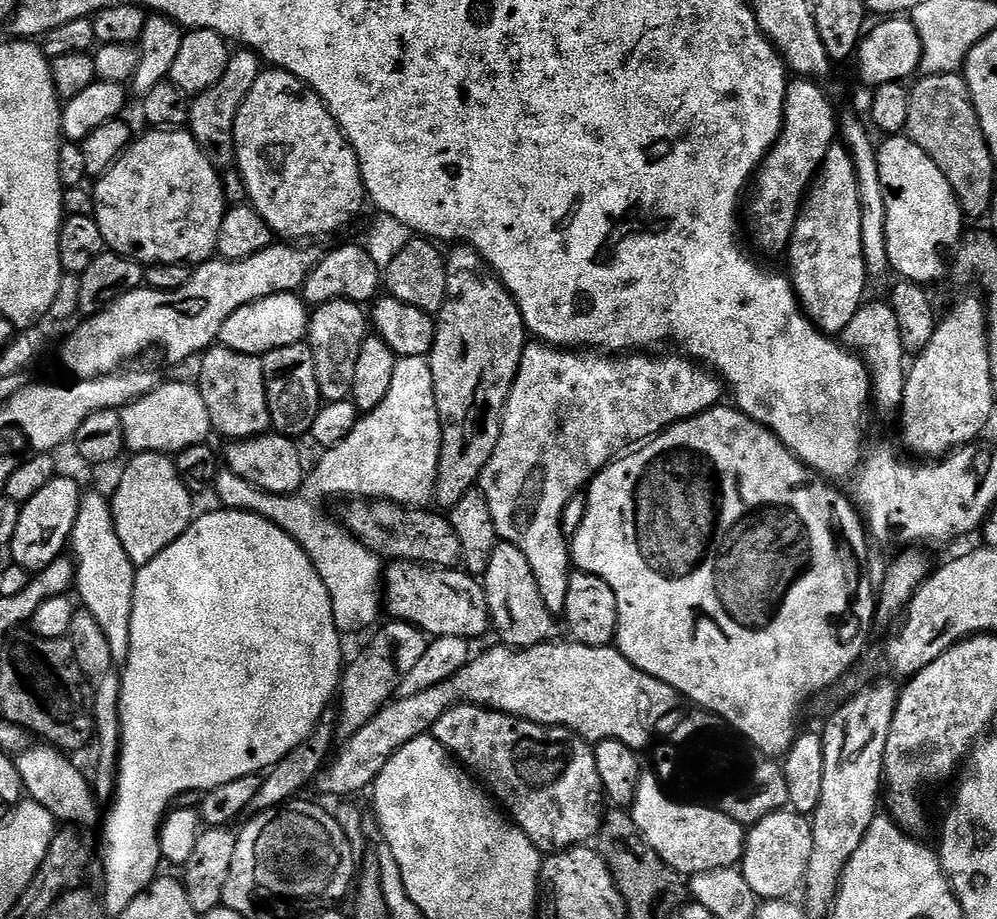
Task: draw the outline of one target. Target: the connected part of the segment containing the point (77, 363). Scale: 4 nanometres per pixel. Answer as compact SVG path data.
M276 242L273 243L271 248L262 250L258 254L254 254L250 258L245 260L221 260L219 258L209 259L207 262L199 265L189 275L186 286L182 286L176 292L159 292L157 288L149 288L147 286L141 286L135 288L132 292L127 292L122 294L122 298L118 298L113 304L109 304L108 307L100 309L100 311L95 312L92 316L81 319L81 324L69 334L64 340L64 345L60 348L60 360L64 363L64 368L69 372L69 377L75 378L77 380L89 380L95 376L105 376L108 372L115 372L117 368L127 365L135 356L140 356L143 352L148 352L151 348L156 348L161 344L164 347L164 352L172 360L188 360L193 356L193 358L199 357L201 353L205 350L213 347L217 343L220 331L222 330L222 322L226 322L226 318L230 318L230 314L234 314L234 310L238 310L242 306L246 306L250 302L255 300L261 300L267 296L273 296L276 292L296 292L297 290L303 289L304 287L304 277L306 275L306 264L299 260L290 249L287 248L287 243Z

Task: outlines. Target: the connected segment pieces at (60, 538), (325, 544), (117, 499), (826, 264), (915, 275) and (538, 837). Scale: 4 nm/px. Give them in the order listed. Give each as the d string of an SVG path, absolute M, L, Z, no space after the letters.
M53 476L34 498L30 498L20 509L18 530L14 530L14 538L10 545L11 551L21 552L24 557L18 560L21 568L39 570L52 564L65 551L66 541L71 537L72 527L78 514L82 488L79 488L68 476Z
M227 470L217 471L214 481L219 507L234 512L252 512L276 524L287 536L294 538L298 546L310 558L318 570L326 590L330 594L332 613L336 628L341 634L360 632L375 625L382 616L382 560L364 543L350 535L347 528L339 523L332 524L328 516L320 513L316 504L307 504L303 495L289 494L275 496L273 492L262 490Z
M142 452L130 459L111 495L110 503L119 541L132 564L141 568L188 529L196 510L192 506L191 489L177 474L175 461L169 455Z
M833 142L826 154L816 179L812 181L806 199L800 205L800 216L796 220L796 229L792 231L792 239L786 249L788 264L792 267L790 279L800 306L808 319L825 334L843 334L846 326L854 319L854 314L865 303L864 287L870 283L868 267L862 254L862 210L858 178L854 170L854 162L850 158L843 143Z
M901 134L885 139L877 147L879 177L886 202L886 248L889 267L899 277L932 286L946 272L944 250L955 245L956 228L966 223L960 201L952 193L942 170L913 140Z
M462 703L446 709L442 718L434 722L431 735L499 801L503 811L511 817L517 828L528 835L532 845L539 848L541 853L555 854L566 848L587 845L599 833L600 825L606 819L604 787L602 778L598 778L593 745L583 740L577 732L569 728L535 724L520 716L508 716L494 708Z

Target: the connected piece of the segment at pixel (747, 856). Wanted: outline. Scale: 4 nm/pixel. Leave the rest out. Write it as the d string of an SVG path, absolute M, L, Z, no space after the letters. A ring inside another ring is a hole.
M785 810L772 812L747 829L742 871L750 890L761 901L783 900L801 887L810 862L812 825L807 815Z

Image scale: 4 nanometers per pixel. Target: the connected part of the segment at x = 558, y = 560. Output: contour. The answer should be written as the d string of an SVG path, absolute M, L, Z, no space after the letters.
M532 342L527 345L524 349L524 353L522 354L522 358L520 359L520 365L518 366L518 374L516 375L515 382L512 383L512 389L510 390L510 394L508 395L508 404L504 407L504 418L500 421L500 437L498 438L498 442L494 446L494 452L490 454L490 458L486 462L486 466L482 470L482 474L480 475L478 481L478 487L482 495L486 498L486 502L490 506L490 518L494 518L494 526L496 527L497 537L505 544L513 544L514 546L518 546L518 550L522 550L522 554L526 554L526 562L530 562L530 570L534 570L534 582L538 582L538 590L542 594L542 602L546 605L547 608L553 614L563 613L564 607L566 606L566 590L568 589L568 579L572 576L574 568L572 562L572 553L570 551L569 541L564 537L563 534L560 533L560 519L562 518L562 510L566 506L566 502L570 502L570 498L574 493L581 491L591 481L592 477L596 475L600 469L606 467L608 463L617 455L616 447L619 446L620 443L623 442L624 439L627 438L632 446L639 446L649 440L654 436L660 435L661 432L664 431L665 428L679 422L682 420L688 420L691 416L698 416L701 412L707 412L710 404L707 399L703 400L702 397L699 396L700 387L704 384L704 376L700 372L696 372L697 365L693 363L691 359L688 358L679 358L680 360L628 360L632 358L621 358L619 355L612 354L597 354L592 350L565 350L562 348L555 347L551 344L546 344L543 342Z

